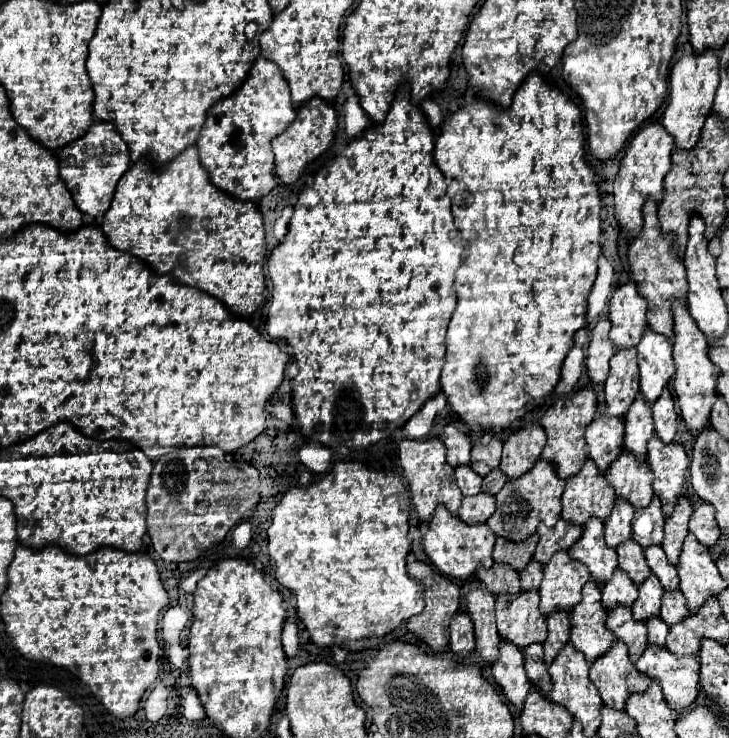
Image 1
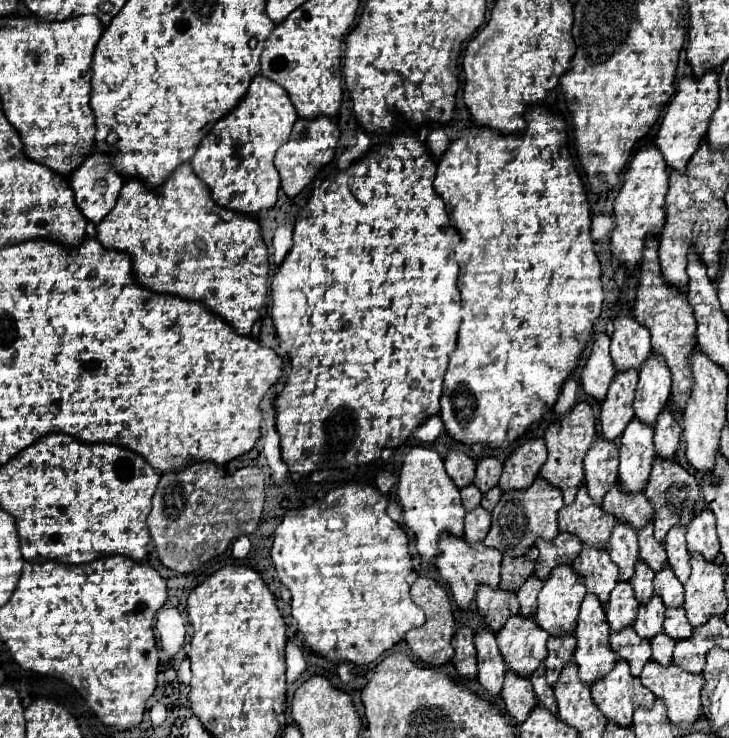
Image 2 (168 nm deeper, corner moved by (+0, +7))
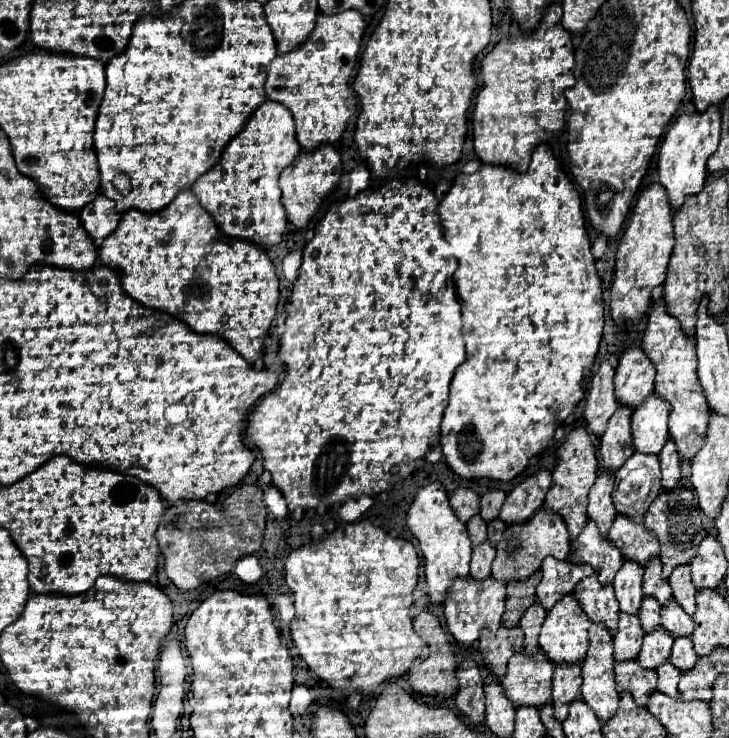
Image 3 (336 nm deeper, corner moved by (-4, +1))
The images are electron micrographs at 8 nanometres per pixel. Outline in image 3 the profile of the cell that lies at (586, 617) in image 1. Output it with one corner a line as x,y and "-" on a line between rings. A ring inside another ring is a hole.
602,625
590,627
590,649
582,663
582,699
594,709
600,721
608,721
618,711
620,693
614,683
612,633

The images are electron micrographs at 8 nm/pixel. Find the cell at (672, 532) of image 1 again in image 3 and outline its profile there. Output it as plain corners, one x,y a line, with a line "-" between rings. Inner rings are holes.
682,565
682,567
676,567
668,579
670,587
672,587
672,595
674,595
674,601
678,601
678,605
682,605
684,613
686,615
694,615
694,609
696,609
696,603
694,603
694,597
696,597
696,589
692,585
692,579
690,579
690,567
688,565

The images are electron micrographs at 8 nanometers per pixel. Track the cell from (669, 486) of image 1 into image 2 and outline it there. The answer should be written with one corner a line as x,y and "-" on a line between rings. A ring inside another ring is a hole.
656,457
652,463
652,471
646,483
646,495
654,503
654,537
664,541
666,533
674,525
688,525
694,515
694,505
700,497
698,483
694,475
688,473
676,459
660,459

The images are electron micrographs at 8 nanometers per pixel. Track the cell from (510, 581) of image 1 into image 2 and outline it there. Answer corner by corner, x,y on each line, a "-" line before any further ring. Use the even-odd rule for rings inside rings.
490,585
478,587
476,605
492,631
498,631
510,615
516,615
520,611
520,603
514,591
502,591
500,587

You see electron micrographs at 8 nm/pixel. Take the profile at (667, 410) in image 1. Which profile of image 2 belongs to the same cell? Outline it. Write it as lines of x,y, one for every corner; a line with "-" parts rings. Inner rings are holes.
664,409
656,423
654,423
654,443
656,443
656,451
662,459
668,459
676,453
678,449
678,443
680,443
680,435
682,435
682,429
680,429
680,423
676,421
674,413
670,409

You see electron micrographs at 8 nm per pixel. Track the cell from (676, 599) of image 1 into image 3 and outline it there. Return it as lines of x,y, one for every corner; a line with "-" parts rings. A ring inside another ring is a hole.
676,637
672,655
670,655
670,663
680,671
688,671
696,665
696,661
698,661
698,655
694,653
690,637

